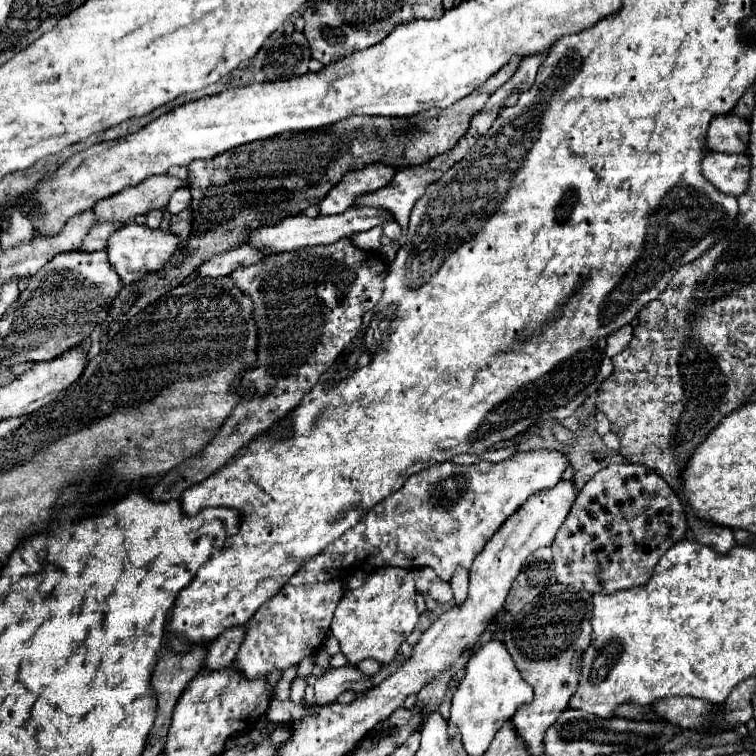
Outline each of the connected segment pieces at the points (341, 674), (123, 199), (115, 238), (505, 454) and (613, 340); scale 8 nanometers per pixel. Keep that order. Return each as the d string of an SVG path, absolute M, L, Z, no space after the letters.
M344 665L340 669L328 669L320 679L316 679L316 703L330 705L342 691L366 693L372 687L372 677L358 671L354 665Z
M156 175L142 181L136 187L130 187L112 199L104 199L94 207L98 221L114 221L114 223L128 223L136 215L146 215L152 209L166 207L172 191L188 187L188 179L176 179L170 175Z
M124 225L120 231L116 231L110 237L108 243L108 257L112 267L116 269L120 281L124 285L134 285L136 281L144 279L148 273L160 273L162 269L166 269L170 263L178 265L180 259L178 255L186 249L186 245L180 243L180 237L168 229L150 229L148 225Z
M506 447L506 449L494 449L494 451L486 451L484 455L482 455L482 459L484 461L494 461L494 463L498 463L498 461L504 461L504 459L508 459L510 455L514 455L516 453L516 447Z
M630 324L611 333L606 338L606 356L612 358L614 355L622 352L631 341L632 336L633 328Z

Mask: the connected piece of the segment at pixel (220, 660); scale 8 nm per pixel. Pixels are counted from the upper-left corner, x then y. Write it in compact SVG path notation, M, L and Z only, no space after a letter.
M240 627L238 631L228 631L226 635L222 635L222 639L218 639L218 643L210 643L206 661L202 661L202 671L226 669L238 653L238 647L244 639L244 631L246 627Z

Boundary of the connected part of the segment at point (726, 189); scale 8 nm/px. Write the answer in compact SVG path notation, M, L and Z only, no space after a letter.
M708 153L702 159L702 171L708 181L714 183L722 193L740 197L750 185L750 155L730 153Z

